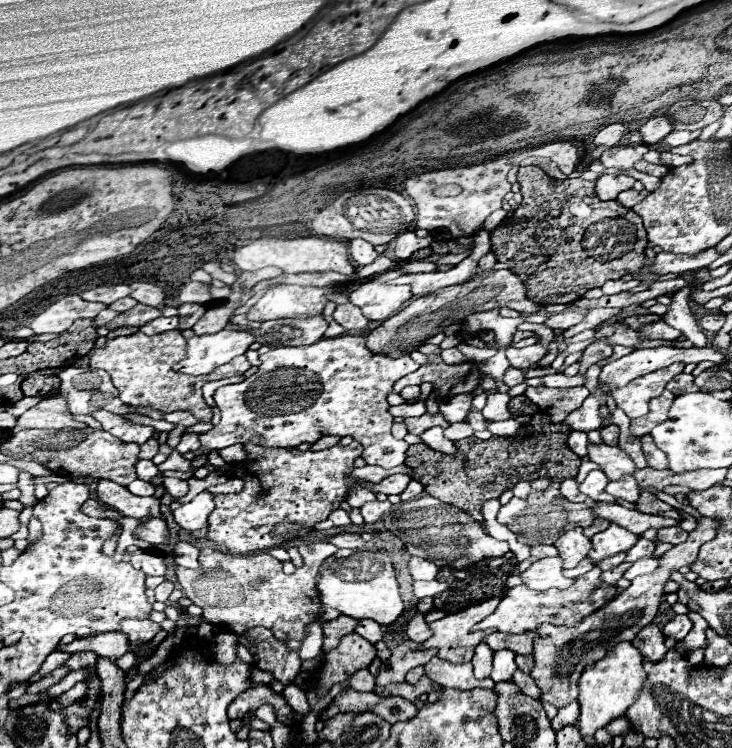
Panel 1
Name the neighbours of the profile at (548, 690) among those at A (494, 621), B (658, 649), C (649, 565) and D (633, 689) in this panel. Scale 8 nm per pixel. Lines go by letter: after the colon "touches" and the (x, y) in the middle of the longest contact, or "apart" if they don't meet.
A: touches (581, 620)
B: touches (640, 630)
C: touches (647, 573)
D: touches (594, 663)

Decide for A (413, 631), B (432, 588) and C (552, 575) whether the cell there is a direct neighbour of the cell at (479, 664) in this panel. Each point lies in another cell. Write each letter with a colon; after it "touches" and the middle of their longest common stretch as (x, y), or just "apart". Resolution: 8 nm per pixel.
A: apart
B: apart
C: apart

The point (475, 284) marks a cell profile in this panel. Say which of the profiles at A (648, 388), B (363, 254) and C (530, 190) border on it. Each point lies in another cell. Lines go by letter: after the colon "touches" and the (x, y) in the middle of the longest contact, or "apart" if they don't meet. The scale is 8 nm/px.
A: apart
B: apart
C: touches (520, 280)

